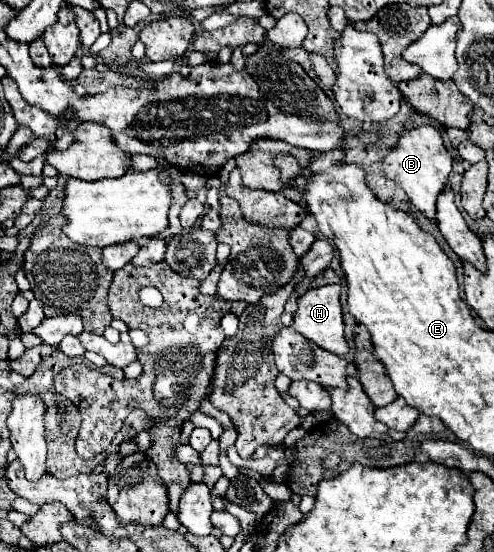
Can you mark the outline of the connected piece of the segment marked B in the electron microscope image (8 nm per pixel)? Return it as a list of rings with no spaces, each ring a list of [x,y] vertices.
[[[420,124],[414,128],[404,128],[398,134],[394,148],[386,152],[382,158],[382,168],[386,178],[396,182],[410,198],[410,202],[426,216],[434,220],[436,214],[436,198],[448,184],[448,176],[452,172],[452,156],[444,146],[442,134],[434,124]]]

